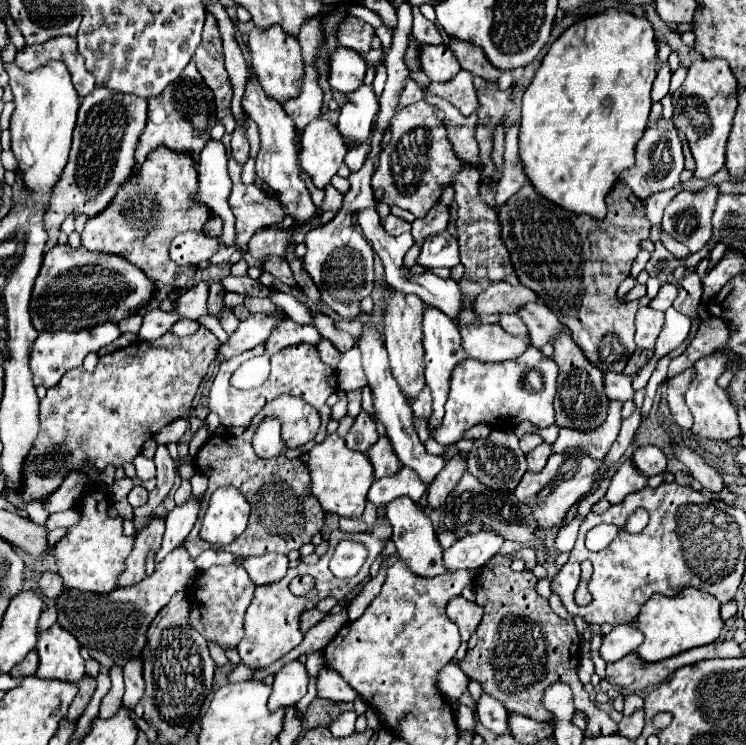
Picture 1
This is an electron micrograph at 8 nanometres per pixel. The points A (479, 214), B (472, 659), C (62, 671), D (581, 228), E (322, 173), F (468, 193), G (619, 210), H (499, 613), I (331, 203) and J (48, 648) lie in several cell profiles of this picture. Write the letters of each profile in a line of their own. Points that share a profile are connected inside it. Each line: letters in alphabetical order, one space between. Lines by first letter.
A F
B H
C J
D G
E
I

